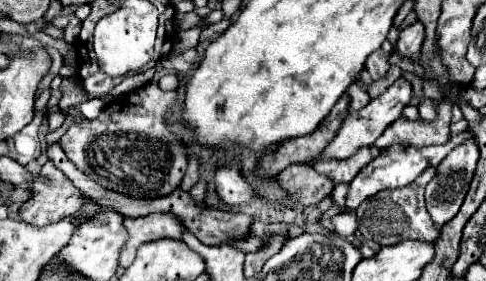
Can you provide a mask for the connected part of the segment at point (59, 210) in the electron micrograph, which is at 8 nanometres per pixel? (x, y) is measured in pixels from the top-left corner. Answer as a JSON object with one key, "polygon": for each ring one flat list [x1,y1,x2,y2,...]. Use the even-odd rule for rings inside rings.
{"polygon":[[51,161,41,167,39,177,41,179,31,185,31,201,25,201,19,209,19,219,37,227,45,227,61,219,75,219,77,209,83,205,79,189,73,187,73,183,57,171]]}

